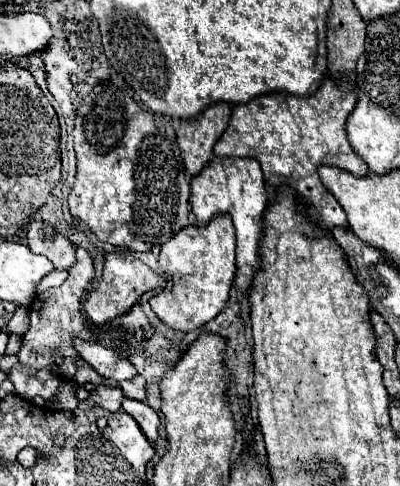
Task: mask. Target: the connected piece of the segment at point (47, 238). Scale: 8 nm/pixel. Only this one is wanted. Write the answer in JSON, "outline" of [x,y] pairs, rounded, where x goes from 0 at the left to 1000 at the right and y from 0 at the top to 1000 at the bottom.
{"outline":[[[83,449],[68,465],[63,494],[58,494],[83,519],[128,527],[128,539],[138,551],[178,551],[188,539],[188,506],[183,498],[143,477],[123,457],[108,457],[98,449]]]}

